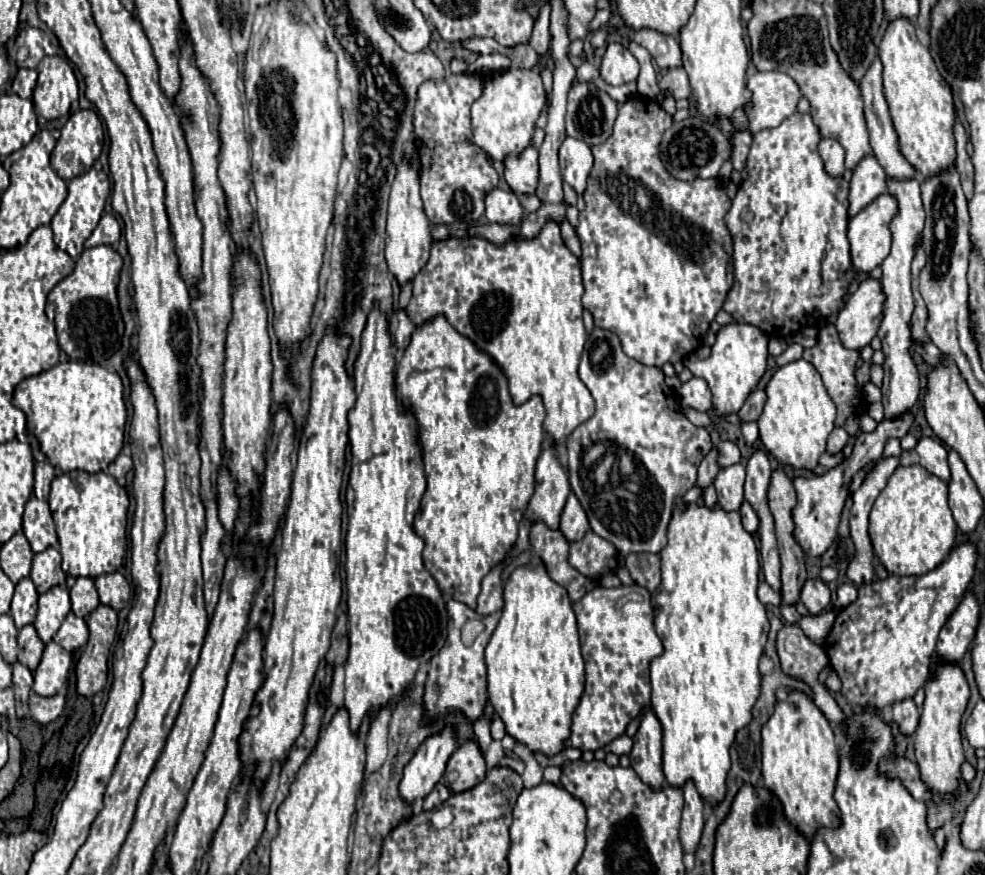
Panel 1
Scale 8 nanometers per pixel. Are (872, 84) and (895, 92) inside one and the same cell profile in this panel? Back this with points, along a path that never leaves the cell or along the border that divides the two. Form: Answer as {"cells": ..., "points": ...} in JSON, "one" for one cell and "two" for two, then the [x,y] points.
{"cells":"two","points":[[877,57],[880,57],[883,66],[884,96],[889,106],[894,128],[898,133],[899,147],[901,147]]}

